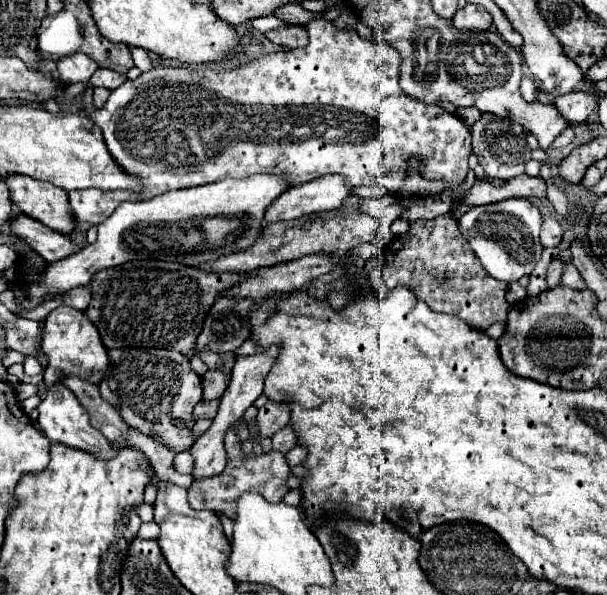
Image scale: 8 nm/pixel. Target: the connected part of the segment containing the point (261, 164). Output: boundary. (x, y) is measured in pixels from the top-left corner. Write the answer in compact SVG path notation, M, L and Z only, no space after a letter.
M325 18L311 20L307 24L307 36L309 36L309 44L305 48L281 50L281 52L275 52L275 54L261 54L261 56L257 56L257 58L253 58L245 64L239 64L231 70L199 70L199 68L189 68L189 66L177 66L177 68L159 66L155 70L143 72L135 80L125 80L117 90L111 90L111 96L109 96L109 100L105 102L105 106L101 110L91 110L91 90L85 90L85 96L83 96L85 110L89 112L89 118L103 130L103 138L105 138L105 144L107 144L111 156L117 160L117 164L121 164L121 168L125 172L135 174L145 182L145 192L141 196L137 196L137 194L127 196L127 192L119 192L119 190L99 192L99 190L93 190L93 188L71 192L69 194L69 206L71 206L71 214L73 214L75 222L77 224L83 224L83 222L99 224L123 200L145 200L145 198L153 198L155 194L163 194L167 190L191 188L191 186L207 184L207 182L217 182L217 180L227 178L227 176L241 178L241 176L251 176L251 174L261 174L261 172L273 172L273 174L285 172L285 174L289 174L291 184L303 184L303 182L309 182L309 180L325 176L325 174L343 174L351 186L379 184L389 192L399 192L403 188L403 178L405 178L407 158L409 156L419 156L423 160L419 170L427 178L449 180L449 182L463 182L465 180L467 170L469 170L467 158L471 154L471 132L469 132L467 124L459 116L455 116L455 114L451 114L451 112L447 112L439 106L425 106L425 102L415 102L415 98L409 98L401 90L401 86L399 86L401 58L399 58L397 50L393 50L385 42L379 42L379 44L377 42L367 42L355 30L337 30Z

